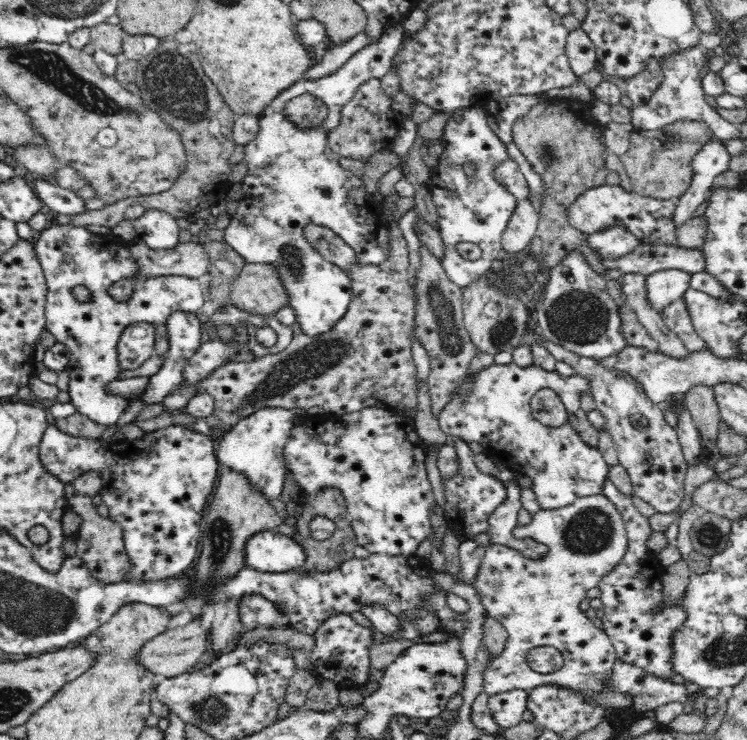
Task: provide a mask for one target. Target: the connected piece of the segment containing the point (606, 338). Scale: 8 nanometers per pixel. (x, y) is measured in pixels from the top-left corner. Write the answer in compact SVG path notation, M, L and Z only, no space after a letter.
M579 251L569 252L549 272L548 284L541 291L542 297L538 303L537 313L533 314L533 323L540 326L544 338L554 344L559 343L560 348L591 359L603 359L618 354L627 347L626 339L621 333L621 316L618 305L606 291L606 281L602 275L590 267Z

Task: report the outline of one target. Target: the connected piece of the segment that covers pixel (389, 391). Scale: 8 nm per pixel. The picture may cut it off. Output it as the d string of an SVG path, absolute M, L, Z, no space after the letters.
M311 222L306 224L304 237L327 261L347 272L350 283L352 283L352 300L346 314L334 324L332 330L324 334L308 336L301 333L293 336L291 343L276 354L260 356L251 361L232 361L222 364L223 368L222 366L216 368L208 378L196 384L179 386L178 390L174 390L174 394L169 394L162 400L163 405L169 411L179 412L187 406L187 402L197 392L206 392L214 399L212 416L195 418L197 421L186 429L216 439L222 435L222 432L238 424L240 420L266 407L280 407L288 410L303 408L307 411L312 406L320 406L326 413L334 415L356 412L358 409L369 406L394 410L400 414L416 409L418 402L416 365L412 359L412 339L410 339L415 316L414 291L408 282L409 263L406 239L397 223L389 222L388 258L382 264L376 265L360 263L354 255L354 249L325 226L318 226Z

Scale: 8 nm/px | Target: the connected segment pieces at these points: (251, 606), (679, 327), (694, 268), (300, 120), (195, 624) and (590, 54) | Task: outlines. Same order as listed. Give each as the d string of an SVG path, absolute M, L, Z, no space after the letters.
M258 593L245 594L240 597L240 621L245 630L259 627L284 628L290 626L288 616L276 609L276 605Z
M678 298L672 304L668 304L662 310L662 318L665 325L676 334L684 343L684 346L690 351L700 351L707 348L702 338L698 336L693 327L691 316L689 315L685 300Z
M640 244L632 252L619 259L606 259L597 255L610 270L620 270L624 275L650 276L662 270L678 270L690 274L705 270L705 260L700 248Z
M311 94L292 98L284 108L284 117L296 123L300 129L318 128L326 120L327 114L328 107L324 101Z
M201 617L192 619L186 626L180 626L173 630L167 630L163 634L149 640L137 654L137 662L141 662L147 670L156 674L159 679L172 678L178 674L189 672L194 666L199 664L200 658L204 656L206 647L208 646L209 630L204 630L201 624Z
M581 28L569 34L565 48L569 66L578 77L596 68L597 53L595 45Z

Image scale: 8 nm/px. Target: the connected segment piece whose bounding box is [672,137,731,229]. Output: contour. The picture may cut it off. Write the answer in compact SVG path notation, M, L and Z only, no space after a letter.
M712 137L706 141L704 148L694 156L691 162L693 179L688 190L676 201L674 210L674 223L676 229L691 218L692 213L704 202L704 198L714 184L714 178L728 170L731 155L726 149L725 143Z

